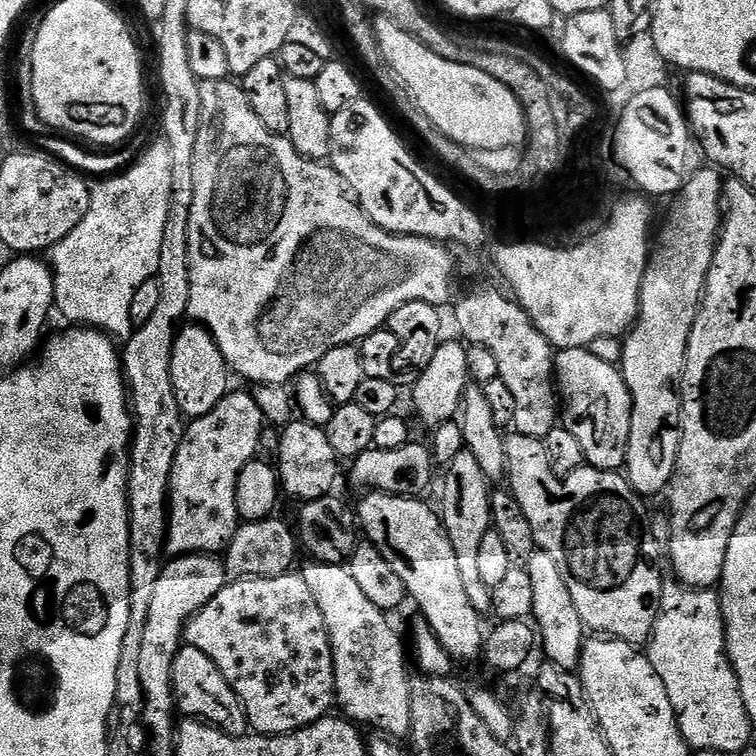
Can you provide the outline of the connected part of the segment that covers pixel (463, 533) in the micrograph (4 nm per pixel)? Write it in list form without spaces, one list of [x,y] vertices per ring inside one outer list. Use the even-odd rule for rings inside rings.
[[[467,450],[450,461],[444,473],[444,489],[440,492],[438,503],[440,521],[444,523],[450,546],[454,546],[454,558],[458,558],[458,571],[466,598],[470,598],[470,606],[474,606],[476,612],[488,614],[492,611],[492,593],[480,577],[478,550],[482,547],[482,538],[486,538],[492,528],[492,508],[488,504],[490,481],[482,474],[474,454]]]

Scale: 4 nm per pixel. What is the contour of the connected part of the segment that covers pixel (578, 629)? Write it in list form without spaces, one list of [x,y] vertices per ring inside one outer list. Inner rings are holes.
[[[537,550],[526,561],[526,571],[529,574],[531,597],[533,598],[530,616],[534,621],[535,631],[538,633],[539,647],[541,649],[544,647],[545,657],[543,659],[559,668],[579,669],[586,629],[582,618],[578,618],[578,610],[574,610],[570,590],[566,587],[566,582],[562,578],[561,572],[558,571],[554,558],[550,558],[550,554]]]

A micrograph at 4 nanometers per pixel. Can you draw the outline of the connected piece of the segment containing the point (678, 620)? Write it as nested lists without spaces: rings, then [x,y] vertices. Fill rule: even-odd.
[[[679,582],[665,583],[664,595],[660,598],[660,613],[656,616],[652,636],[647,642],[646,655],[658,678],[662,678],[662,686],[666,686],[670,706],[674,708],[676,722],[689,749],[740,754],[753,743],[754,726],[746,714],[738,678],[728,661],[728,647],[724,641],[724,615],[720,609],[720,597],[715,591],[693,590]]]

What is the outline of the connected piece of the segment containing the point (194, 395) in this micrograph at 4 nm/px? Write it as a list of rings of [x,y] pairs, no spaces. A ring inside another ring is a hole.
[[[188,322],[181,327],[174,338],[174,348],[170,354],[170,378],[174,386],[174,398],[178,398],[181,416],[189,421],[210,414],[218,402],[228,395],[230,369],[222,358],[222,350],[213,342],[212,337],[195,322]]]

